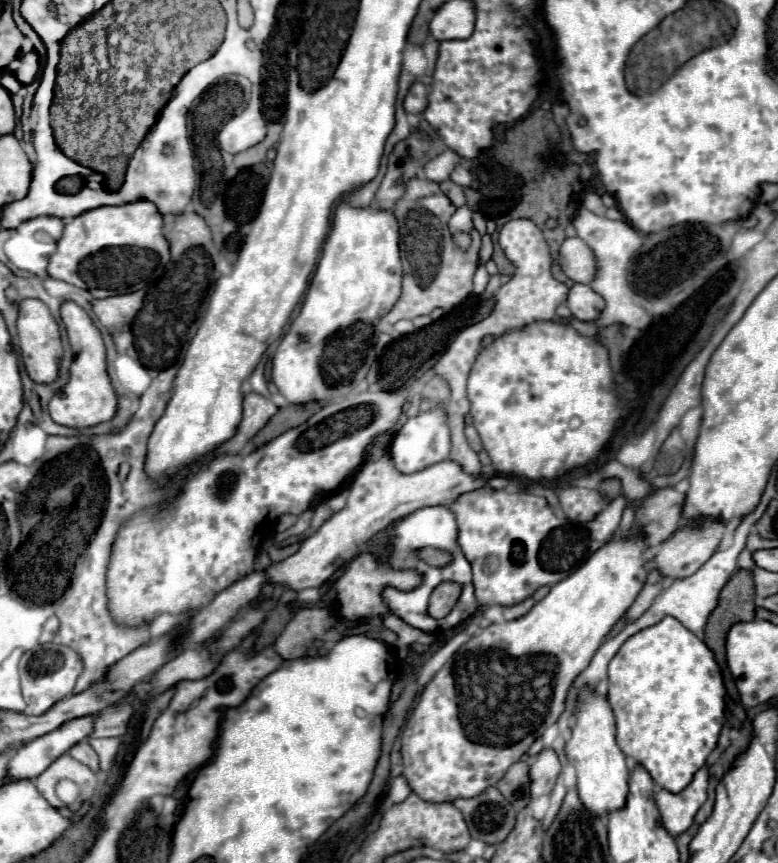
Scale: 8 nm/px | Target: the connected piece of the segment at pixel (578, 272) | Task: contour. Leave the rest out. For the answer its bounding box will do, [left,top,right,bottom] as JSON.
[558,238,596,284]

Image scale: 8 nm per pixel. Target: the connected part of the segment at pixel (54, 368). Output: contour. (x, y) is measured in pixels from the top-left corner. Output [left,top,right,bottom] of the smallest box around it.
[18,298,62,382]

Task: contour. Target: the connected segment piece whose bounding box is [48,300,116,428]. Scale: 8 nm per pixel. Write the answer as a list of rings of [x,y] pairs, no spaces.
[[[72,300],[60,306],[60,314],[66,326],[66,334],[70,338],[70,346],[76,352],[76,356],[70,364],[68,384],[60,392],[56,392],[48,402],[50,416],[54,422],[70,428],[86,428],[86,426],[106,422],[116,412],[116,394],[106,372],[106,350],[104,350],[102,334],[92,324],[90,316]]]

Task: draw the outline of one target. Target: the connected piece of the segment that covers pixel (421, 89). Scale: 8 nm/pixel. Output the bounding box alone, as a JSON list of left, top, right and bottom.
[404,82,428,114]

